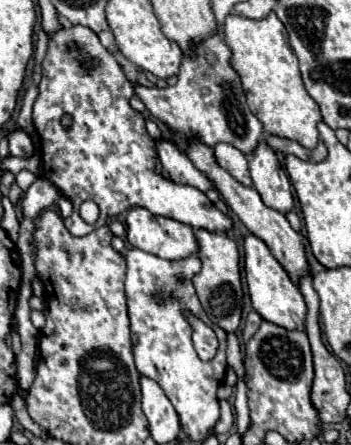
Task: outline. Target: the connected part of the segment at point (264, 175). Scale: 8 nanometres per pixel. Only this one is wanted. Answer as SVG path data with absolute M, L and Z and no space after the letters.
M261 140L251 154L249 170L255 190L261 194L261 200L269 208L275 208L283 214L293 208L289 176L283 168L279 174L279 160L275 156L275 150L265 140Z

